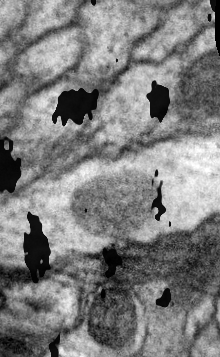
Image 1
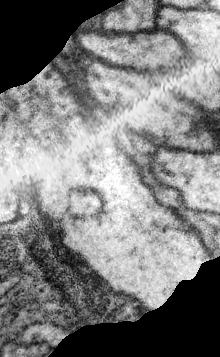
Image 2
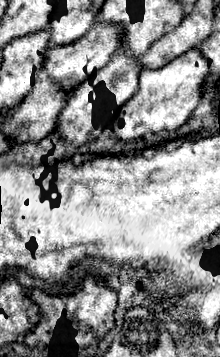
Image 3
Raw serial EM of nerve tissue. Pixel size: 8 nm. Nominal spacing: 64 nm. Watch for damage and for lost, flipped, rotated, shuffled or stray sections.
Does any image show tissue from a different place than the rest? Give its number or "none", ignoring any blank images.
none

